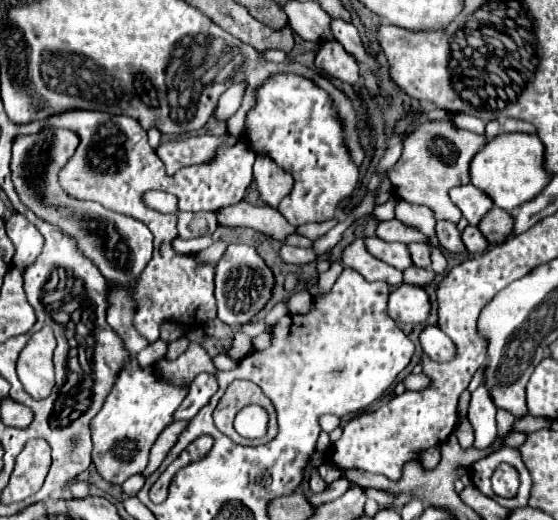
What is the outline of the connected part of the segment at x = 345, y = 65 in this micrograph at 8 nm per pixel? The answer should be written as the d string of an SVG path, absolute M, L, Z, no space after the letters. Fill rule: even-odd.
M335 39L325 41L317 55L315 55L315 67L325 71L329 77L335 77L339 81L345 81L349 85L355 85L359 79L359 67L355 63L355 57L349 55L343 45Z

